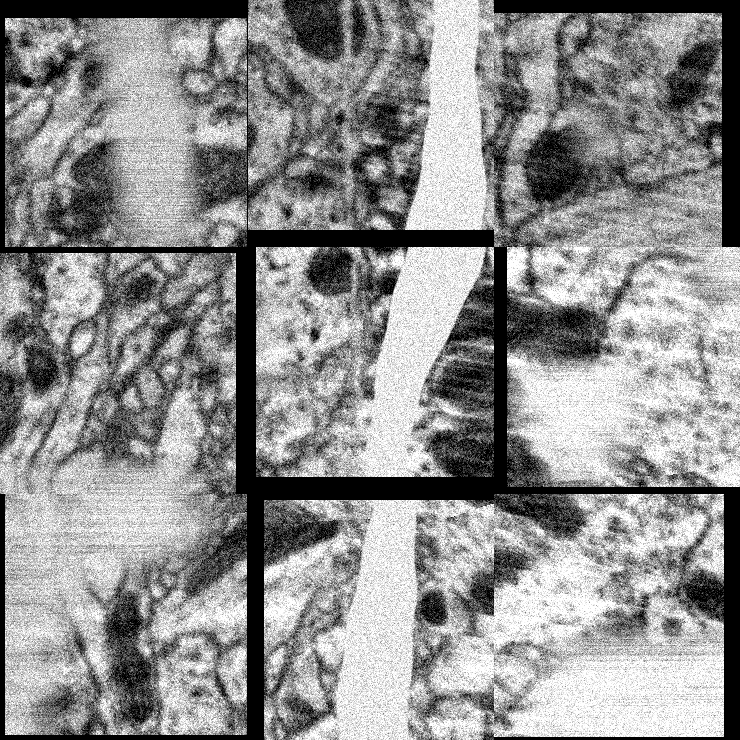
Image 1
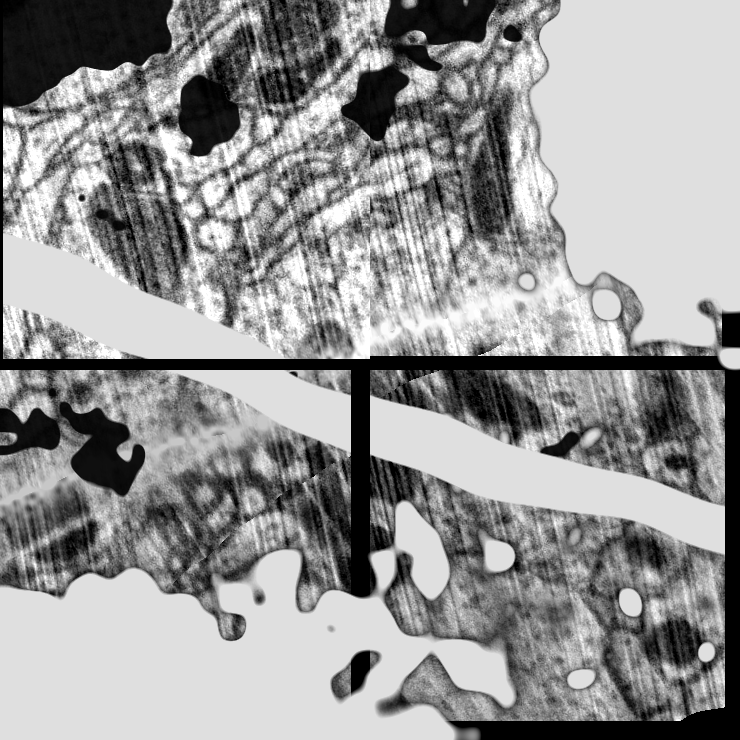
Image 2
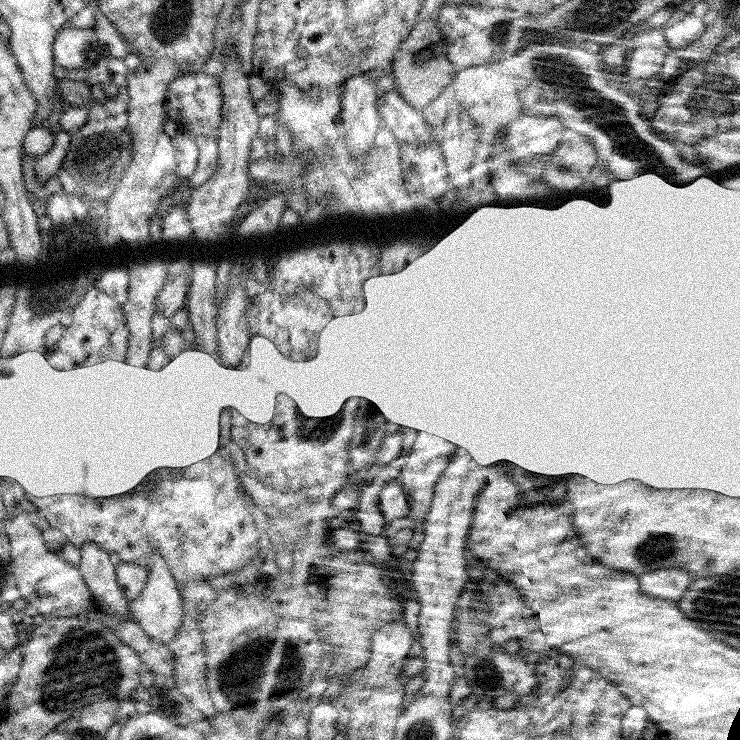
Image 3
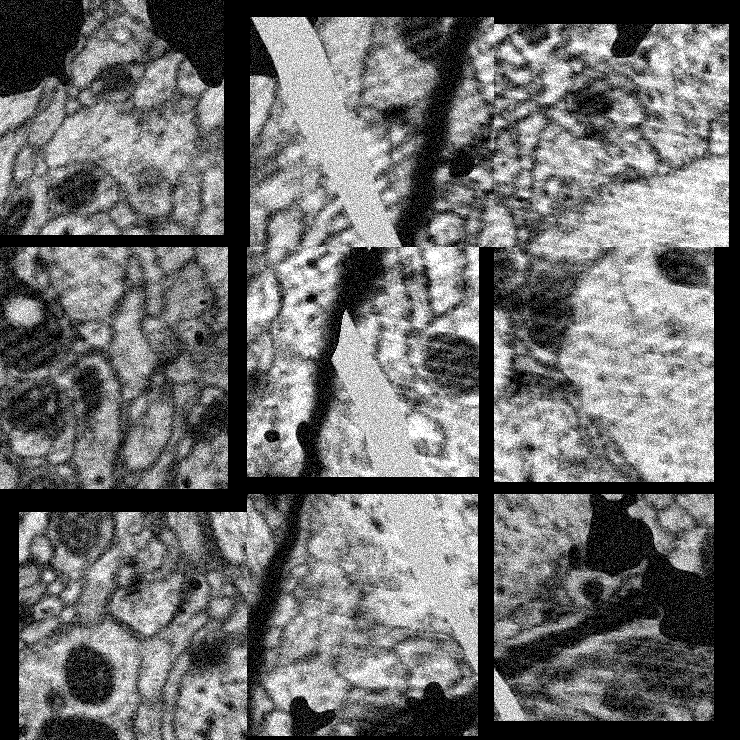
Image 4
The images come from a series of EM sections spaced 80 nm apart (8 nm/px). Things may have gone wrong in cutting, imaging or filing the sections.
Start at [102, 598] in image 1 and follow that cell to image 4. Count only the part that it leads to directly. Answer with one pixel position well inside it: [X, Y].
[149, 606]

